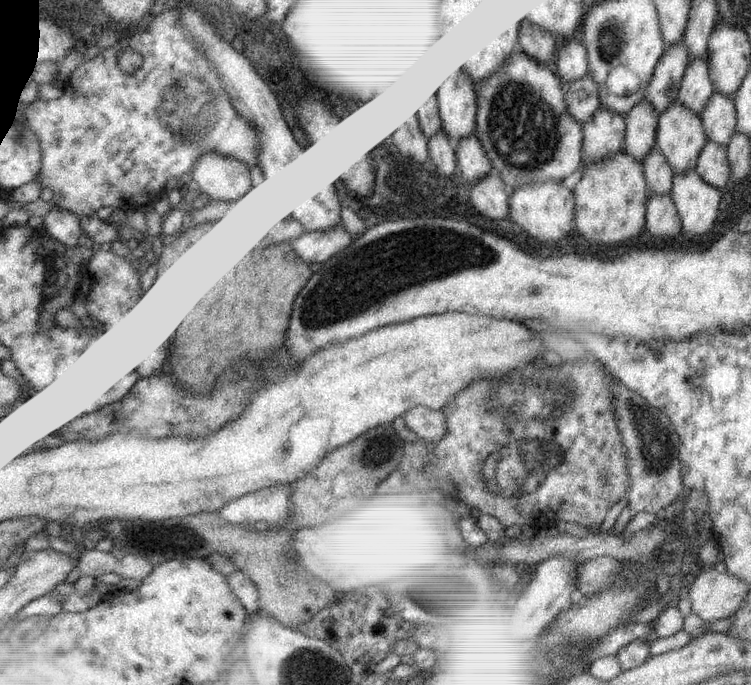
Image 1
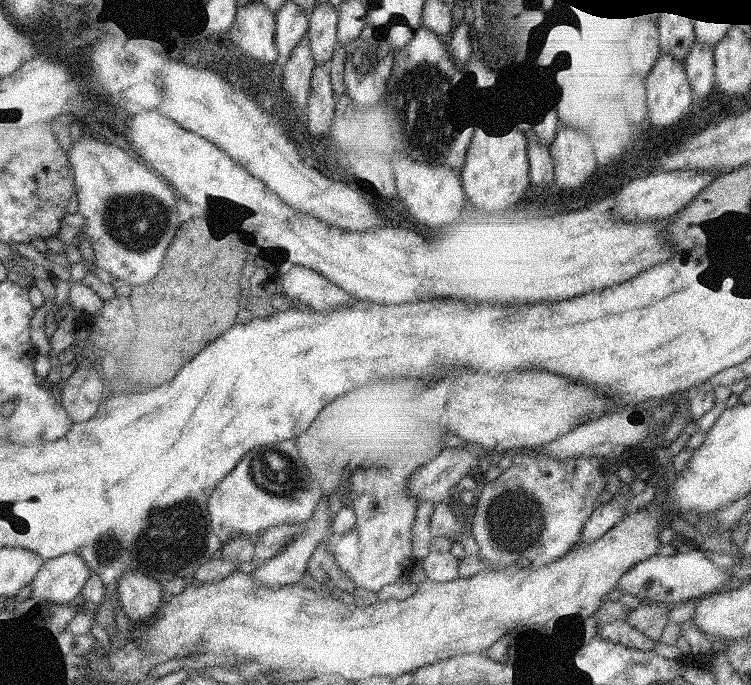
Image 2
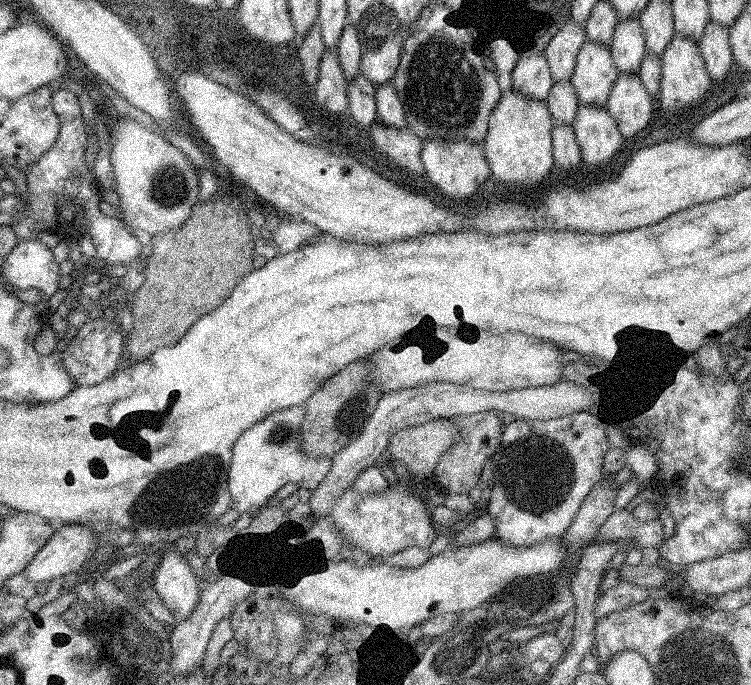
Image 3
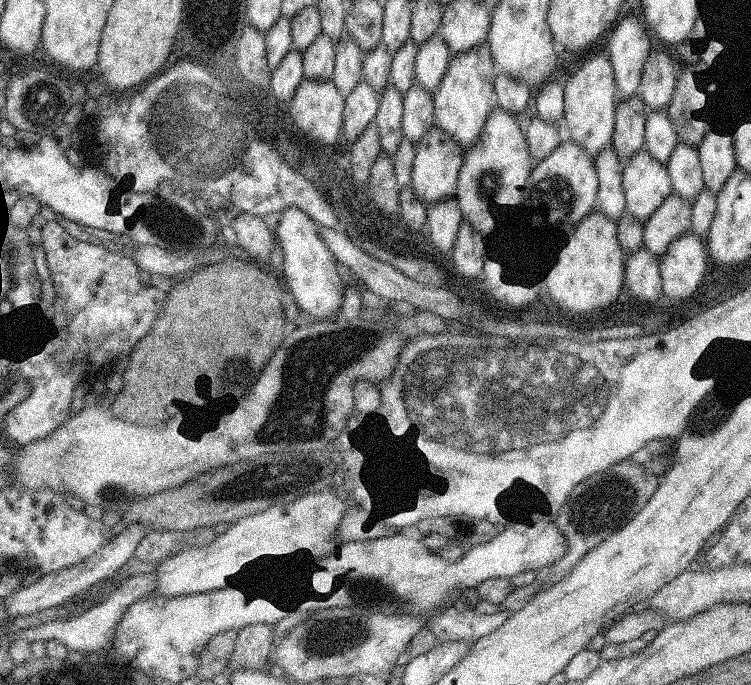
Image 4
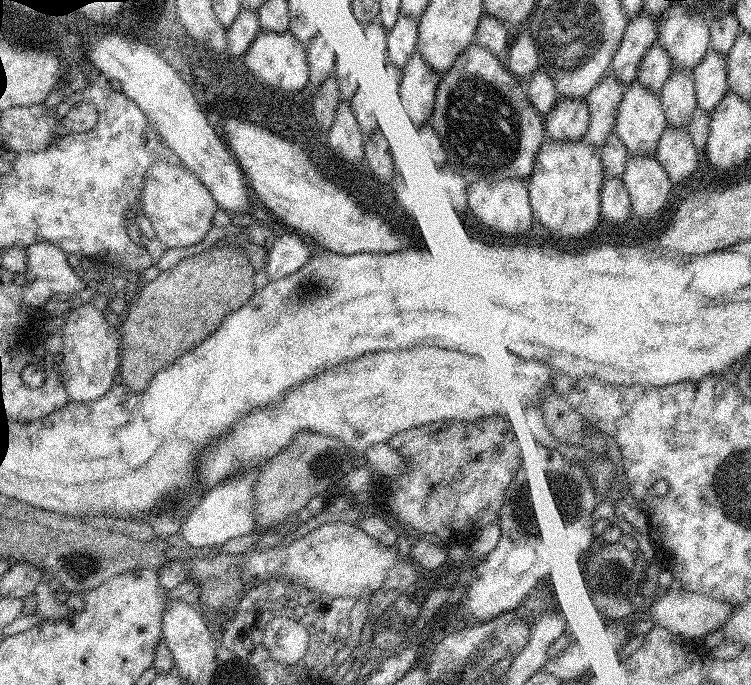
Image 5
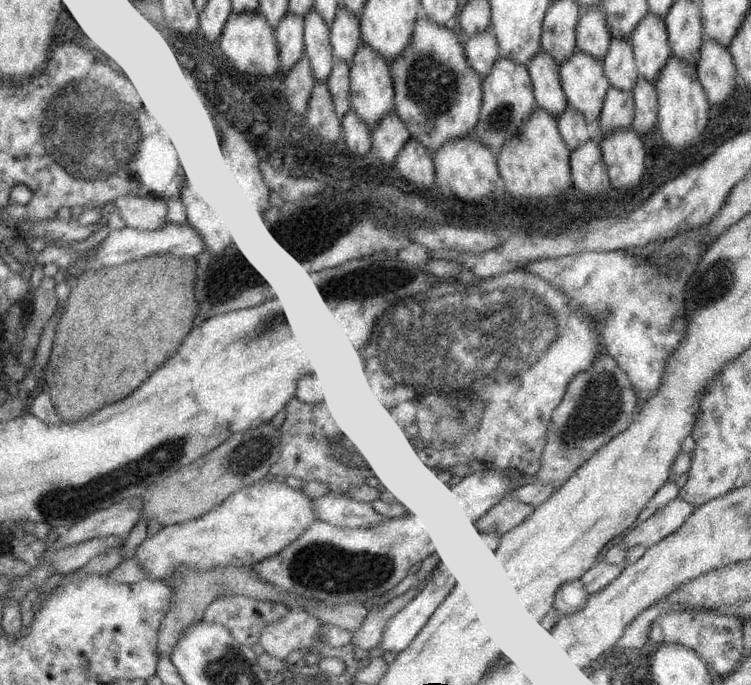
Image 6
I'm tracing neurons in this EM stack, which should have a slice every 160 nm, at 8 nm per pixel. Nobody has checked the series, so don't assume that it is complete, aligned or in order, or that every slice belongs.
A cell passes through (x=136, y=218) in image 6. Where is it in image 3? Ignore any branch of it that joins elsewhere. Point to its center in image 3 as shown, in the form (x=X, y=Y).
(x=156, y=184)

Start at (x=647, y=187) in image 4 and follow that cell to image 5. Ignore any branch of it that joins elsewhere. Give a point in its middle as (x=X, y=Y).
(x=640, y=120)

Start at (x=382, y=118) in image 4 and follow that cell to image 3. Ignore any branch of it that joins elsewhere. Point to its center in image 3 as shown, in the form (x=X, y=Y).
(x=332, y=10)

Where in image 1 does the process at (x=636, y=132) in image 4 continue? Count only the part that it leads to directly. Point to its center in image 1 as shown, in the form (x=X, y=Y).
(x=662, y=89)

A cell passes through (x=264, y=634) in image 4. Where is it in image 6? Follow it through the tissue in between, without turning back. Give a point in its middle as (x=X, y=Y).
(x=244, y=617)

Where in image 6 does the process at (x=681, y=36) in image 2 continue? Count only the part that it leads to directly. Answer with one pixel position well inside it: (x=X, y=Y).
(x=683, y=24)

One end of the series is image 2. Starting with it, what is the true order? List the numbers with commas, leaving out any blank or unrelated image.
2, 3, 5, 1, 6, 4

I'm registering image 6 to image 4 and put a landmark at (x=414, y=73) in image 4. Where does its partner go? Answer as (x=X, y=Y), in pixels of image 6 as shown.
(x=341, y=24)

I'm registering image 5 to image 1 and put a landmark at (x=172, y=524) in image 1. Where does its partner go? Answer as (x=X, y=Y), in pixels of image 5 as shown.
(x=105, y=546)

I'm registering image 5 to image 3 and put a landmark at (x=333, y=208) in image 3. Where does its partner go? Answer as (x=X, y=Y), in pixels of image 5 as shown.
(x=342, y=232)

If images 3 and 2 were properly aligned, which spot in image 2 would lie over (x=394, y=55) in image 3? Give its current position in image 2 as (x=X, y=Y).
(x=381, y=101)

